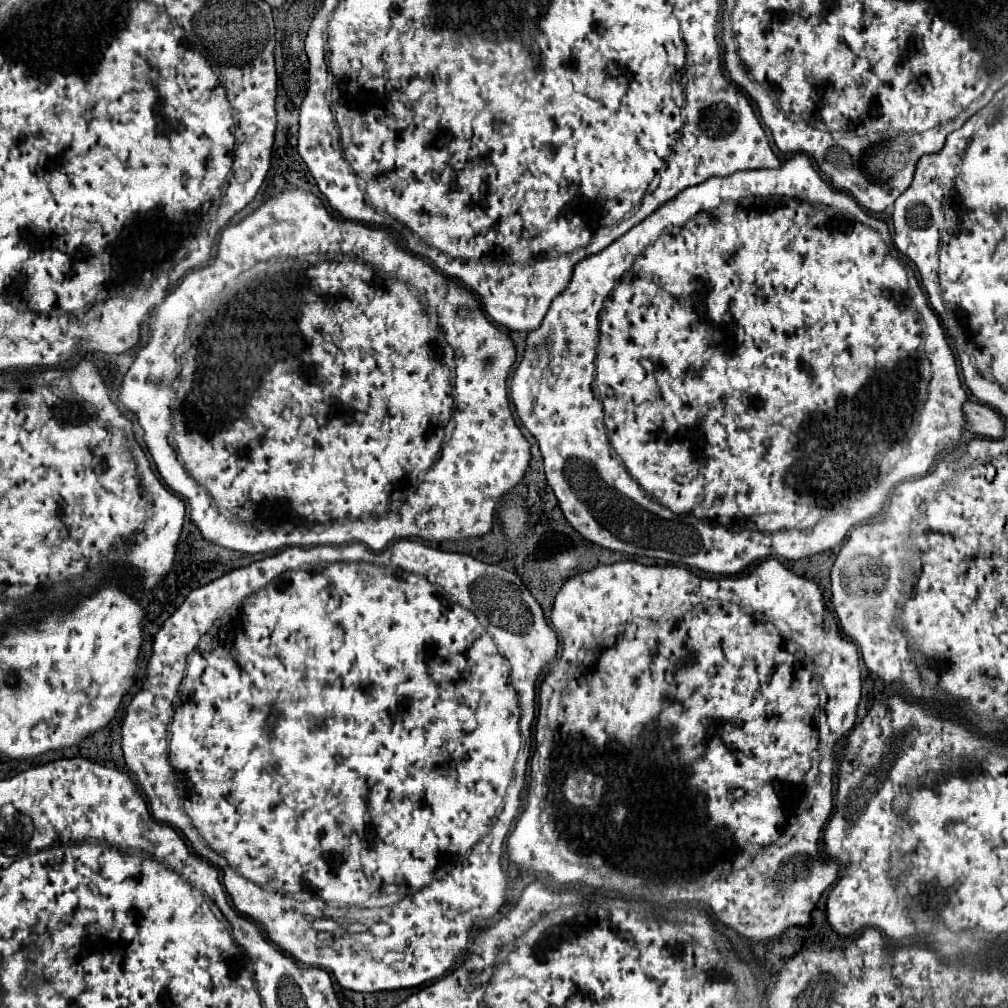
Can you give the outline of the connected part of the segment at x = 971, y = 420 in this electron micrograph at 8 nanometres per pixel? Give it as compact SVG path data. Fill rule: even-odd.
M968 401L964 411L966 411L966 431L992 439L1000 439L1004 435L1004 421L1000 413L994 411L992 407L986 407L984 403Z

